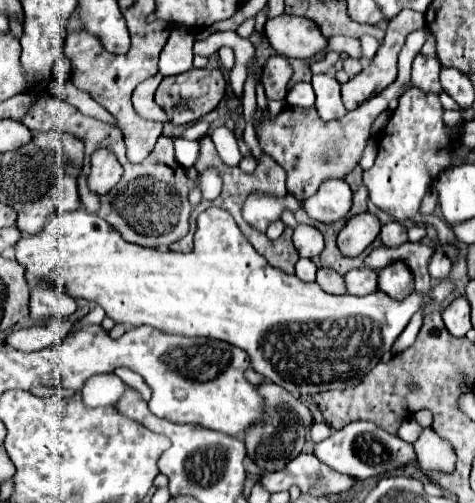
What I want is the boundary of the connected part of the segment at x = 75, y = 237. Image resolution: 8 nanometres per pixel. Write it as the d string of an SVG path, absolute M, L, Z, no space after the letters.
M84 207L72 211L72 213L54 213L50 217L50 221L46 223L46 227L32 237L22 237L16 245L16 259L26 267L26 273L32 273L38 281L44 279L52 279L56 285L60 285L62 291L66 291L68 295L82 297L86 301L96 301L110 319L114 319L116 323L122 323L126 327L140 327L140 325L150 325L156 327L160 331L166 333L176 333L176 335L184 335L184 337L212 337L212 339L220 339L226 341L230 345L236 345L240 349L244 349L252 361L254 371L258 371L260 375L264 375L266 379L270 379L272 383L278 383L282 387L286 387L288 393L292 395L304 395L304 397L312 397L318 391L326 391L326 389L346 389L346 387L354 387L360 383L360 379L380 361L380 357L390 351L392 343L396 341L396 337L404 331L404 327L408 325L410 317L422 309L424 305L424 297L414 291L412 295L408 295L404 301L396 301L392 297L388 297L382 291L374 291L370 295L364 297L354 297L354 295L328 295L324 293L316 283L304 283L300 281L296 275L288 275L272 265L266 263L266 259L262 255L258 255L254 251L254 247L246 241L246 237L240 233L238 225L232 221L230 213L226 213L224 209L218 207L208 207L204 213L200 213L198 217L198 229L194 235L194 249L190 253L172 253L172 251L158 251L158 249L148 249L148 247L140 247L140 245L132 245L126 243L120 233L110 227L104 219L100 219L94 213L86 213Z

